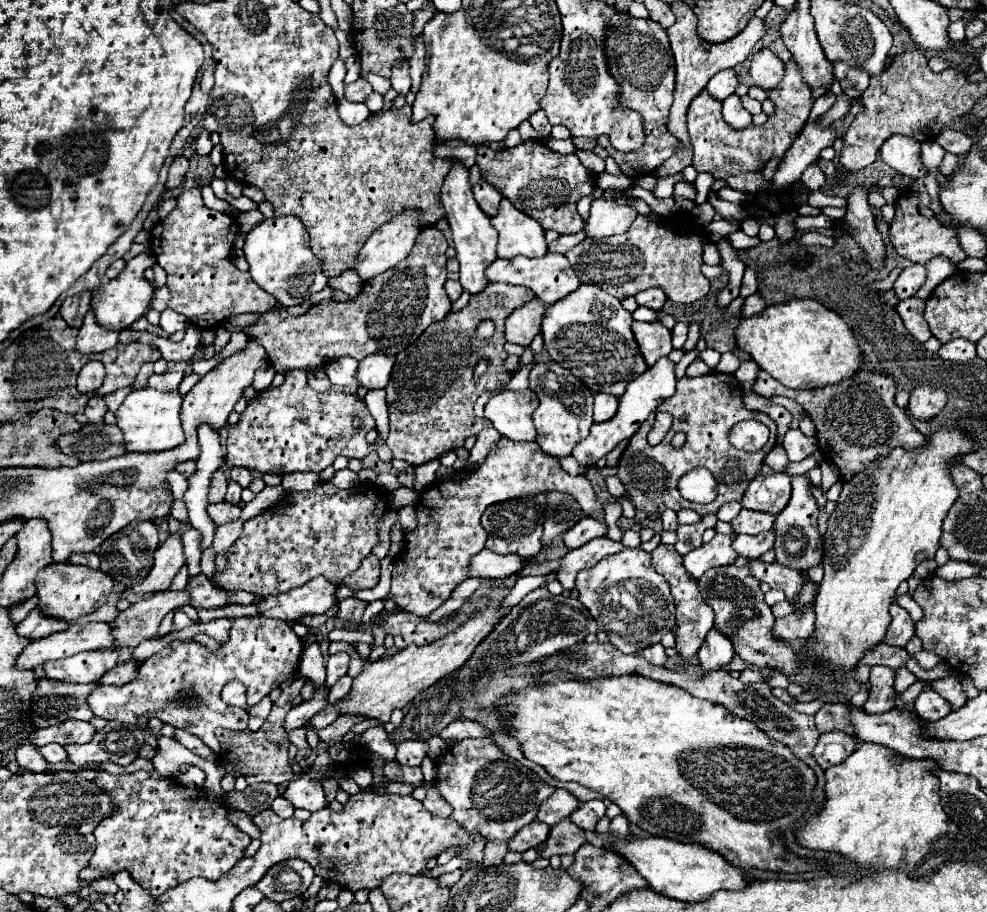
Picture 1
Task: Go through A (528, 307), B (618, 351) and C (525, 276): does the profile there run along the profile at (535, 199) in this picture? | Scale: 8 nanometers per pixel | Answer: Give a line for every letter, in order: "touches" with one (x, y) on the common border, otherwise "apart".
A: apart
B: apart
C: apart

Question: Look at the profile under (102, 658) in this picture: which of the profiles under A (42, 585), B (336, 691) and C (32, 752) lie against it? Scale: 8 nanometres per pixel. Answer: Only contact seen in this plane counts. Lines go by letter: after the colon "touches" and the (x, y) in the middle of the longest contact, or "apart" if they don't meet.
A: apart
B: apart
C: apart

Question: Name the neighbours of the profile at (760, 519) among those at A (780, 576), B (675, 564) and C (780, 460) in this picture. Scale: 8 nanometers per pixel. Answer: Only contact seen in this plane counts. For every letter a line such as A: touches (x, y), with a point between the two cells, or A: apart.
A: apart
B: apart
C: apart

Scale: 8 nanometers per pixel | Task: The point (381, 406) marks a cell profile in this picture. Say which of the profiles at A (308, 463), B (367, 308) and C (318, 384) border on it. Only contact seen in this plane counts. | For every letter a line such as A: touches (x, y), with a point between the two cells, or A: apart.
A: touches (369, 412)
B: apart
C: apart

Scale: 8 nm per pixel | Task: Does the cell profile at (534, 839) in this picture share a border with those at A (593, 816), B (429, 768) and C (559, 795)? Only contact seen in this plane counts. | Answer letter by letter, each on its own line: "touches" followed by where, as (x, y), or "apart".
A: apart
B: apart
C: touches (543, 822)

